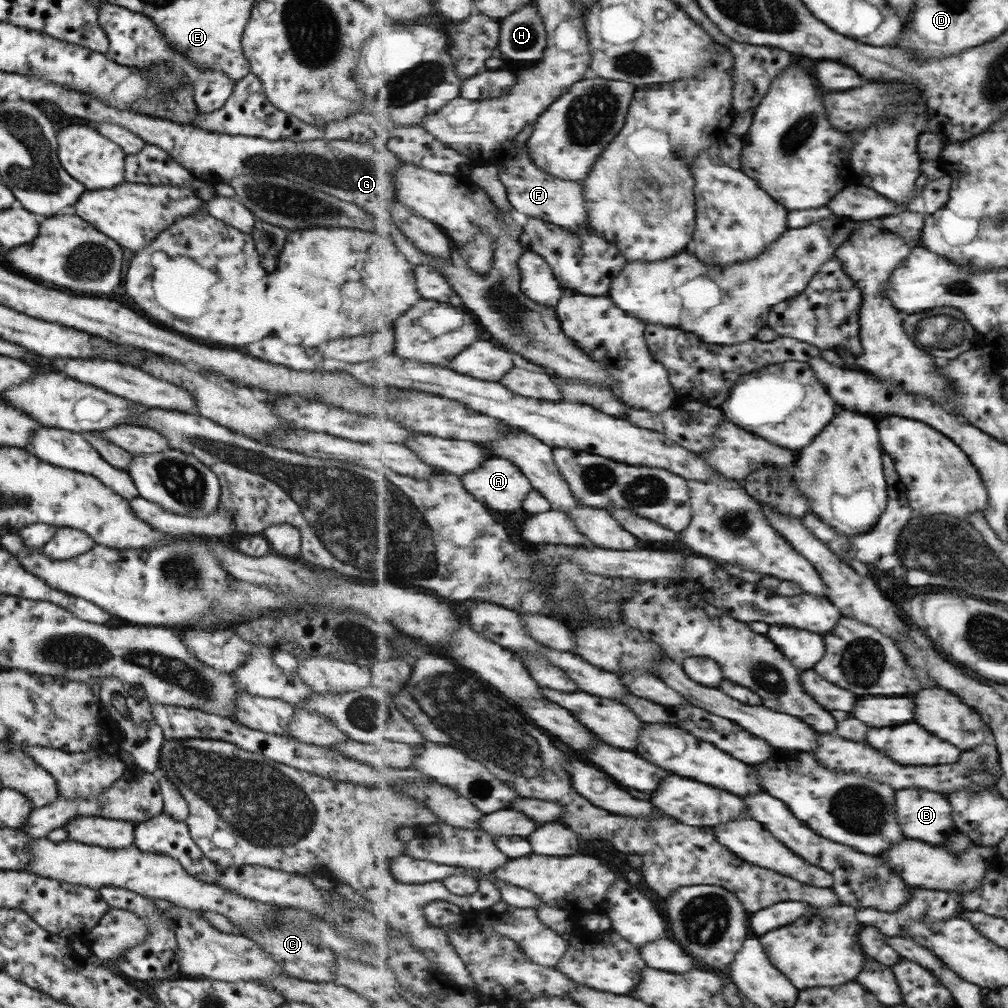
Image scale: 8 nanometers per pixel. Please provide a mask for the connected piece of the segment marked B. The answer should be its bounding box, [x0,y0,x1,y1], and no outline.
[896,788,958,844]

